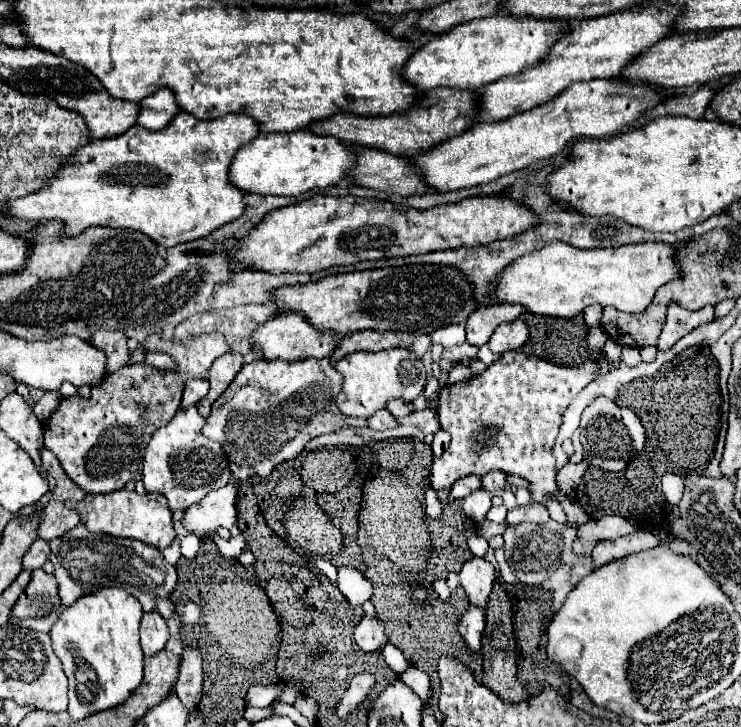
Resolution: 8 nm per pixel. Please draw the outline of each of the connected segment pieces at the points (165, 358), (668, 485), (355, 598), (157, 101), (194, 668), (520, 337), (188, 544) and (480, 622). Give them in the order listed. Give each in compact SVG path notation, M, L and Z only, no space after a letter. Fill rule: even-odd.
M146 353L146 357L144 357L144 363L150 363L150 365L154 365L154 367L166 367L166 369L176 369L176 365L174 365L174 361L172 361L172 357L170 355L164 355L164 353Z
M666 473L662 477L662 493L666 495L668 503L678 503L682 499L682 489L684 489L684 479L676 473Z
M350 567L338 569L338 589L348 599L348 603L352 603L352 607L360 607L372 597L372 583L360 571Z
M156 91L148 99L140 101L140 115L138 115L138 125L160 131L168 127L168 123L180 113L180 107L176 107L176 97L172 91Z
M184 649L180 675L174 691L188 711L194 711L198 707L202 691L202 655L196 649Z
M516 319L512 323L500 325L492 333L492 339L488 341L488 347L496 355L502 355L502 353L506 353L510 349L520 349L526 339L528 339L528 327L526 327L524 319Z
M184 537L180 539L180 555L186 557L186 559L194 559L198 549L202 545L202 539L196 539L196 537Z
M468 607L468 611L460 619L460 635L464 637L464 643L470 647L470 651L480 651L480 639L484 629L484 609L480 607Z

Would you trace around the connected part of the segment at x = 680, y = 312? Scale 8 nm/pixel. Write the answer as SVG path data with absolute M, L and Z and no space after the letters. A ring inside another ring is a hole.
M678 303L668 305L666 323L662 327L662 333L658 337L658 351L668 351L678 339L688 335L692 329L696 329L702 323L708 323L714 319L714 307L702 307L700 311L688 311L680 307Z

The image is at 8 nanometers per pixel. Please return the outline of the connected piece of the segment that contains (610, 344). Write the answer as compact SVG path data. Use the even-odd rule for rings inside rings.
M608 339L608 341L606 341L606 345L604 345L604 351L606 351L606 355L608 355L608 359L610 359L612 363L618 363L618 361L620 361L622 345L620 345L620 343L616 343L616 341L612 341L612 339Z

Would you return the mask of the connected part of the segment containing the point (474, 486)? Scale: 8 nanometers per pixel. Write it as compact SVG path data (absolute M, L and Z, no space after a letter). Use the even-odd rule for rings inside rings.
M468 475L468 477L462 477L460 481L454 483L454 487L450 489L450 501L456 501L456 499L464 499L468 497L470 493L482 489L482 481L480 477L476 475Z

